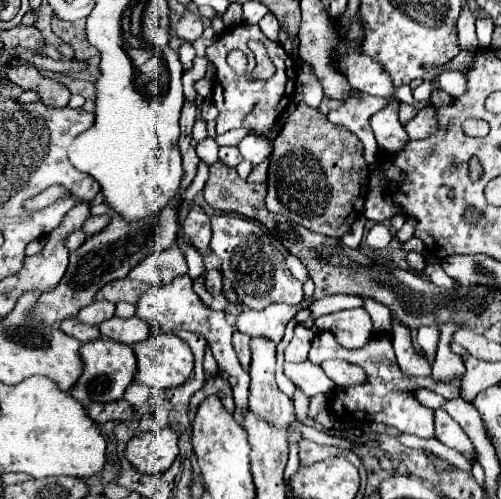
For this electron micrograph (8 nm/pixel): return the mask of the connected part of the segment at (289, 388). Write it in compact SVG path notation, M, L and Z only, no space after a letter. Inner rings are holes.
M292 318L291 321L287 324L285 335L282 341L277 345L277 361L276 361L276 373L275 380L279 389L285 393L290 399L294 398L295 386L283 373L283 365L285 362L284 359L284 350L285 347L289 344L289 341L293 337L293 329L296 326L295 320Z

